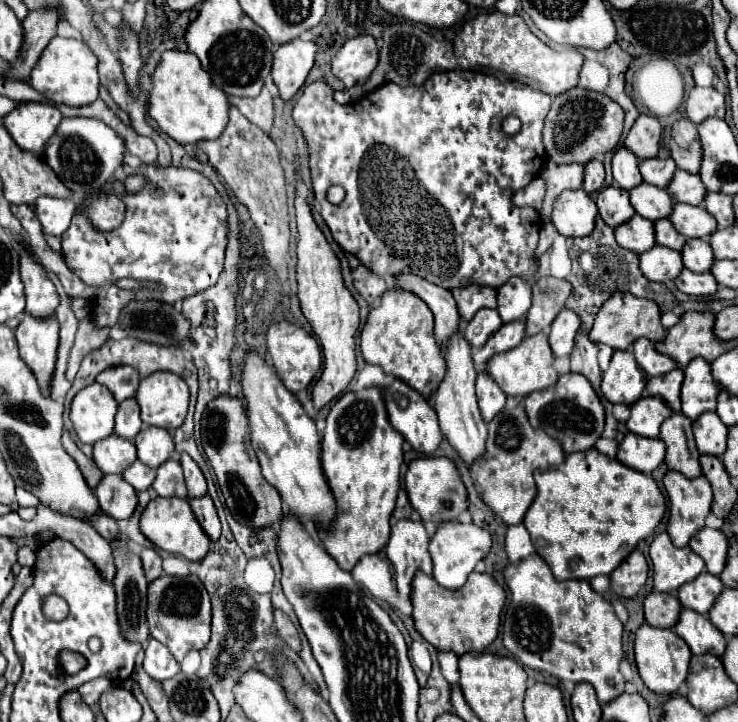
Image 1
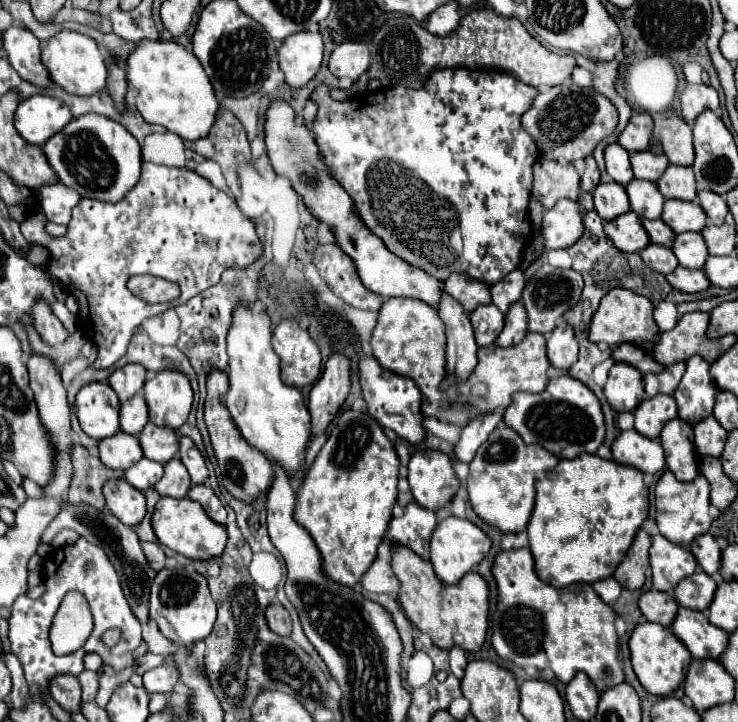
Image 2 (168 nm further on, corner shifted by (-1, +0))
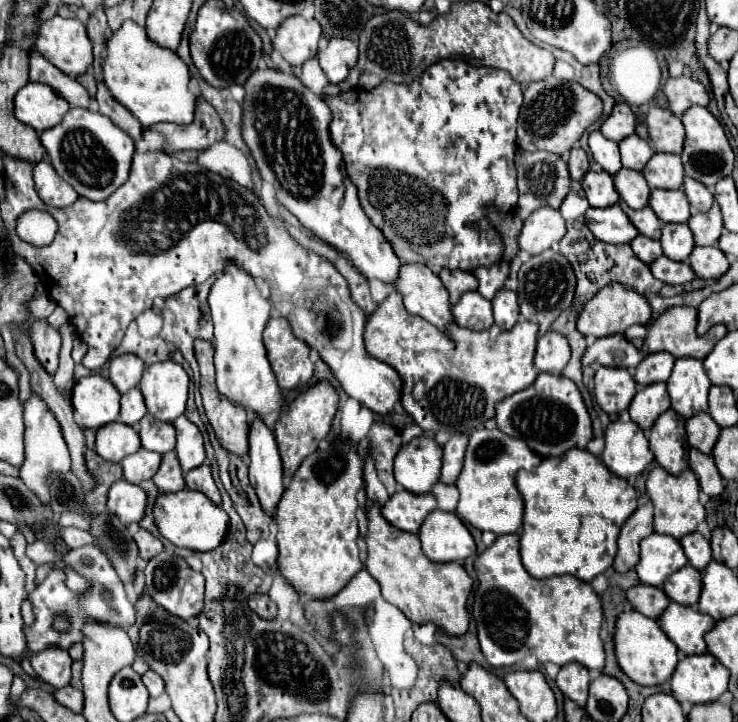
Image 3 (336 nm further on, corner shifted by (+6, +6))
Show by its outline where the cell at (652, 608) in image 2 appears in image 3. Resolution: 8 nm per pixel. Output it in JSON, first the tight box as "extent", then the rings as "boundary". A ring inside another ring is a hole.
{"extent":[627,583,669,619],"boundary":[[[643,583],[631,587],[627,591],[627,599],[635,611],[651,619],[657,619],[661,611],[665,611],[665,607],[669,605],[669,597],[661,589],[653,585],[643,585]]]}

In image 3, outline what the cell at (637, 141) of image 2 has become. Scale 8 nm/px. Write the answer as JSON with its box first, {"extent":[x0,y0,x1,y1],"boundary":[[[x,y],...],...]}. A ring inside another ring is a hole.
{"extent":[601,103,637,143],"boundary":[[[617,103],[613,107],[611,117],[607,117],[605,123],[601,125],[601,133],[607,139],[619,143],[621,139],[625,139],[625,137],[635,133],[635,123],[637,123],[637,117],[631,111],[631,107],[627,103]]]}

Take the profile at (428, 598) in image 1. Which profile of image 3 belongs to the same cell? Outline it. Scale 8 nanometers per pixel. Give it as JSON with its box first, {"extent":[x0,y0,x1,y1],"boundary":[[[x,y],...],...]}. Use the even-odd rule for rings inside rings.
{"extent":[365,505,473,637],"boundary":[[[373,505],[367,511],[369,529],[367,529],[367,561],[365,569],[377,579],[381,585],[383,599],[389,599],[389,603],[397,605],[399,611],[413,623],[413,625],[425,625],[433,623],[435,627],[443,629],[447,635],[461,637],[469,629],[469,611],[467,601],[473,591],[473,579],[459,563],[431,563],[423,551],[419,535],[405,533],[389,525],[381,513],[379,507]]]}

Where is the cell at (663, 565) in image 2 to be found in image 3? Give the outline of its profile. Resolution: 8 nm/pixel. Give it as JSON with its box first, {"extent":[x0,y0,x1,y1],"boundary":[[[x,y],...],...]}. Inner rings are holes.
{"extent":[635,533,687,587],"boundary":[[[651,533],[641,541],[641,561],[635,571],[641,583],[659,587],[673,571],[679,571],[685,565],[687,559],[683,547],[675,537]]]}

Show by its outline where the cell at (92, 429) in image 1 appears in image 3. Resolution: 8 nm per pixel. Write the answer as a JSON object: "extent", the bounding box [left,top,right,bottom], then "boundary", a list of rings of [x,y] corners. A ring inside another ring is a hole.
{"extent":[71,375,119,429],"boundary":[[[89,375],[75,383],[71,403],[75,419],[83,429],[99,429],[119,417],[119,391],[101,375]]]}

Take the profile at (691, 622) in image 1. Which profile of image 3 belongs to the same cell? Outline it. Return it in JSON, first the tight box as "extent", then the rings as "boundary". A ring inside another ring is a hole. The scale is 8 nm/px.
{"extent":[659,603,715,655],"boundary":[[[669,603],[665,613],[659,617],[661,629],[685,655],[705,653],[705,633],[715,627],[715,621],[709,615],[703,615],[695,607]]]}

